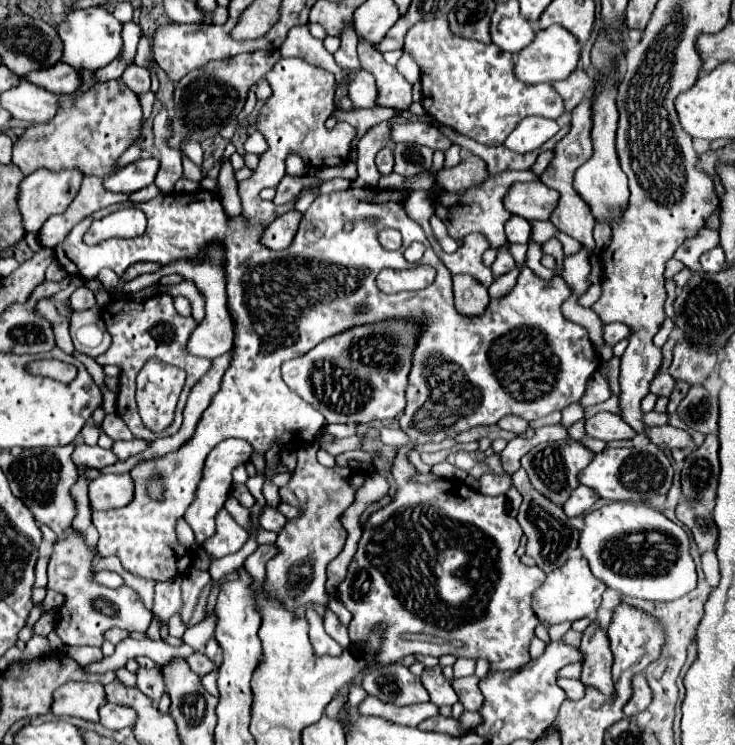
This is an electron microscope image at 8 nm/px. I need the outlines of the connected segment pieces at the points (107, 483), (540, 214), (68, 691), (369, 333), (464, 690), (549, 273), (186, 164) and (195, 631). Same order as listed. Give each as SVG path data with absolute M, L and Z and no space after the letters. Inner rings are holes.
M101 474L89 484L91 510L121 508L131 502L133 488L129 474Z
M541 180L517 182L503 196L503 206L511 214L519 214L529 222L549 220L557 202L559 202L559 192L545 186Z
M63 684L53 694L53 716L77 716L83 720L99 722L99 706L105 700L101 684Z
M401 320L367 324L323 340L307 354L287 360L281 366L283 380L305 402L315 406L329 424L391 420L405 408L405 388L411 368L411 348L415 348L417 328ZM361 380L371 388L371 398L361 410Z
M465 676L465 678L457 678L453 682L453 688L459 696L459 702L463 704L465 710L477 712L483 704L483 696L479 692L479 678L477 676Z
M529 240L529 250L527 250L527 262L525 262L525 264L527 264L539 278L551 280L551 278L555 276L555 270L545 268L545 266L541 264L541 256L543 256L543 252L541 252L541 244Z
M181 154L183 156L183 178L187 178L187 180L193 180L193 182L197 182L197 184L201 184L201 180L205 178L203 176L203 170L201 170L201 166L197 166L197 164L193 164L185 154Z
M212 611L205 619L188 628L184 635L184 643L190 645L195 651L203 651L205 644L214 636L216 628L216 614Z

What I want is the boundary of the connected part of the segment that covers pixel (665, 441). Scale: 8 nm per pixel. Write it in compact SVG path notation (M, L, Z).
M653 426L653 428L647 428L645 430L647 438L651 442L655 442L659 448L693 448L695 450L695 444L691 440L691 436L685 432L685 430L677 430L673 426Z

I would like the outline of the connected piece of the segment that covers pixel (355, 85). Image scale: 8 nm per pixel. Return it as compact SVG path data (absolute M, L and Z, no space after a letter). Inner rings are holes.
M359 70L349 86L349 100L353 102L355 108L375 108L377 104L377 86L375 86L375 78L365 72Z

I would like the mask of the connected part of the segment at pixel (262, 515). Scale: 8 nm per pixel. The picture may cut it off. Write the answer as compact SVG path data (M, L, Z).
M265 504L259 512L259 524L265 528L265 530L273 530L273 532L281 532L283 524L287 522L287 518L277 510L277 508L271 508L269 504Z

